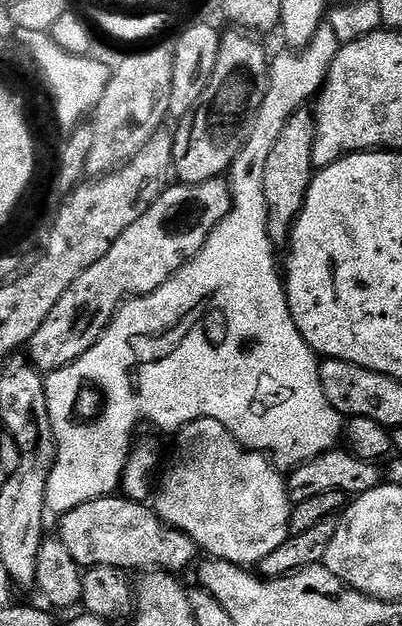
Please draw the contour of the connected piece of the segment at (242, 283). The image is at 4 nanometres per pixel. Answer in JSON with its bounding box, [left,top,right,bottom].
[45,23,346,516]

